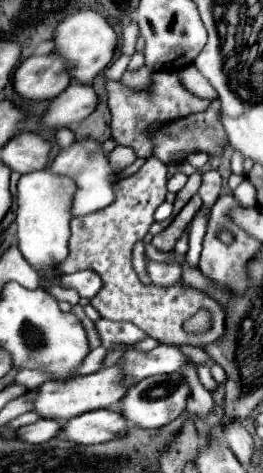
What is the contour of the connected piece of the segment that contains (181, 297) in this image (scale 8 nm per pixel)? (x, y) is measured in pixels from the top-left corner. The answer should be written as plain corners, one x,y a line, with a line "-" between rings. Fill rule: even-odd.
148,158
136,174
120,180
114,186
116,200
110,206
80,220
72,220
70,254
68,260
60,264
60,272
70,274
78,270
94,270
100,274
104,286
90,300
90,304
100,312
102,318
134,322
162,344
192,344
204,348
204,344
214,342
224,332
224,312
220,310
220,304
182,282
170,288
144,286
132,268
132,246
142,240
144,234
148,234
148,228
154,224
154,212
166,198
166,180
166,164
162,164
158,158
-
202,308
212,316
210,330
188,334
184,330
184,322

